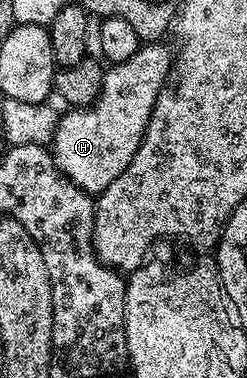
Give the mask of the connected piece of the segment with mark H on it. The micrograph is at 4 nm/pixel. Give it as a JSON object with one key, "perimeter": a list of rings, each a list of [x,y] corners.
{"perimeter":[[[160,41],[145,42],[134,53],[134,57],[121,63],[111,64],[105,70],[104,80],[100,82],[98,97],[88,107],[73,107],[59,116],[57,131],[53,135],[50,144],[52,160],[56,167],[75,187],[81,187],[89,195],[99,196],[106,190],[116,178],[112,175],[112,131],[116,131],[116,125],[132,125],[132,119],[144,119],[150,121],[152,107],[156,104],[156,98],[160,96],[170,76],[174,71],[174,55],[171,50],[164,48]]]}

